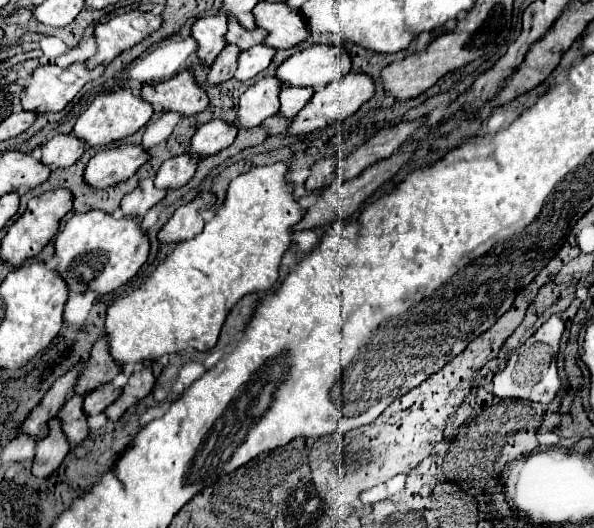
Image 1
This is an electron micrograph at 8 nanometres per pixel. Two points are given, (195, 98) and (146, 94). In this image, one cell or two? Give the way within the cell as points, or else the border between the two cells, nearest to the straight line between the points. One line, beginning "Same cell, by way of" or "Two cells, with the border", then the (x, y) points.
Same cell, by way of (147, 95)

